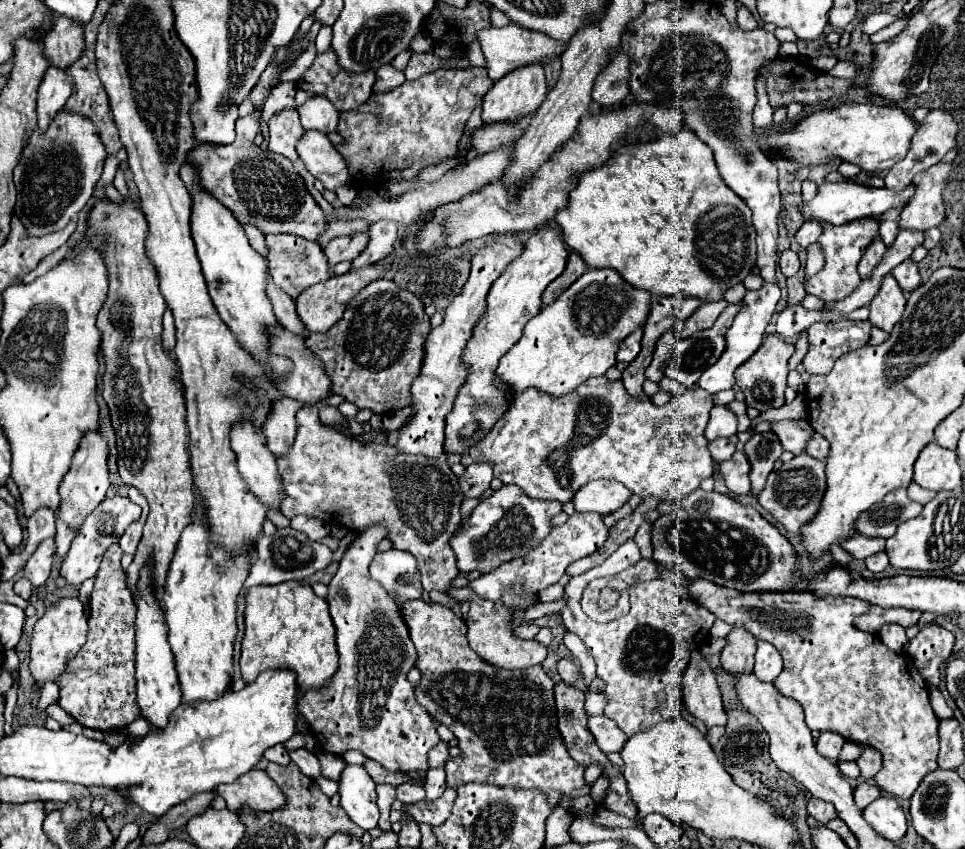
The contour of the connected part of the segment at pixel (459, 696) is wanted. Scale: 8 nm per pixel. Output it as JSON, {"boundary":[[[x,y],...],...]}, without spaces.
{"boundary":[[[410,600],[400,604],[410,628],[410,638],[418,648],[418,664],[422,680],[416,686],[418,702],[430,712],[430,716],[446,724],[458,738],[460,756],[446,762],[446,786],[460,788],[468,782],[498,784],[500,788],[526,788],[546,794],[552,808],[560,806],[562,798],[578,798],[590,794],[592,784],[584,780],[586,768],[578,764],[566,750],[564,738],[558,730],[558,716],[554,710],[554,682],[546,676],[540,664],[522,670],[496,668],[484,662],[466,640],[466,624],[446,606],[426,604],[424,600]]]}

